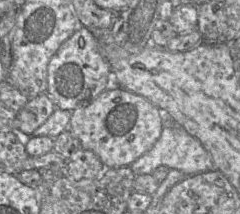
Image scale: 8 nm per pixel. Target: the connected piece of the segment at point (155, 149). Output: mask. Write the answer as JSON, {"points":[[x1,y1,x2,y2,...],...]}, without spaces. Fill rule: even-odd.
{"points":[[158,109,162,119,163,128,159,139,146,153,141,155,129,166,137,175,151,174,157,167,166,166,169,169,176,169,191,176,196,173,215,169,212,158,208,151,195,137,190,135,182,126,170,118,167,112]]}

